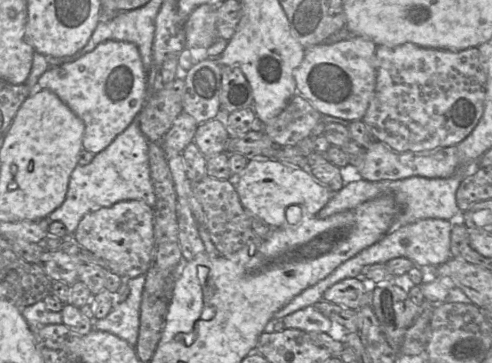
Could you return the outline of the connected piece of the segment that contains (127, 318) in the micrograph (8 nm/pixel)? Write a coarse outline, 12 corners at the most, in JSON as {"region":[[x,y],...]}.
{"region":[[145,275],[129,279],[127,299],[93,330],[112,333],[135,347]]}

